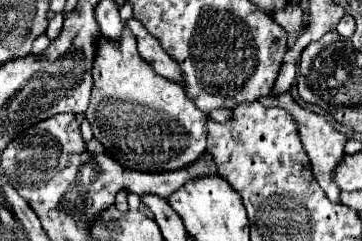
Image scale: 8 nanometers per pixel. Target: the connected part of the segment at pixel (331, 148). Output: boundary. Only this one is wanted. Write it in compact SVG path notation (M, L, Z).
M290 91L280 93L280 95L270 93L270 95L266 95L266 97L260 97L260 103L262 103L262 105L270 105L270 107L282 107L282 109L286 109L286 111L294 117L294 121L296 121L296 125L298 125L300 141L302 141L302 145L304 145L304 149L306 149L306 155L310 157L310 163L312 163L312 171L314 171L316 181L318 181L320 187L324 189L326 197L328 197L330 201L338 203L338 185L332 181L332 171L334 171L334 167L338 165L338 161L344 157L346 135L340 133L338 129L334 129L334 125L330 125L324 115L318 115L318 113L312 113L312 111L300 107L300 105L294 101L294 97L292 97Z

